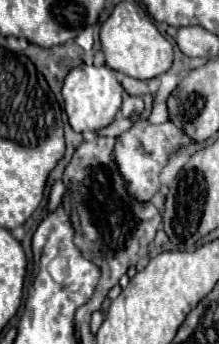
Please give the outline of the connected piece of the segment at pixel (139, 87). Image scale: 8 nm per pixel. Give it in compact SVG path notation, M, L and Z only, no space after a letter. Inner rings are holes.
M123 76L123 78L121 78L121 86L123 86L123 90L125 90L127 94L131 94L131 96L145 96L145 94L151 92L149 82L137 80L137 78L131 78L131 76Z

